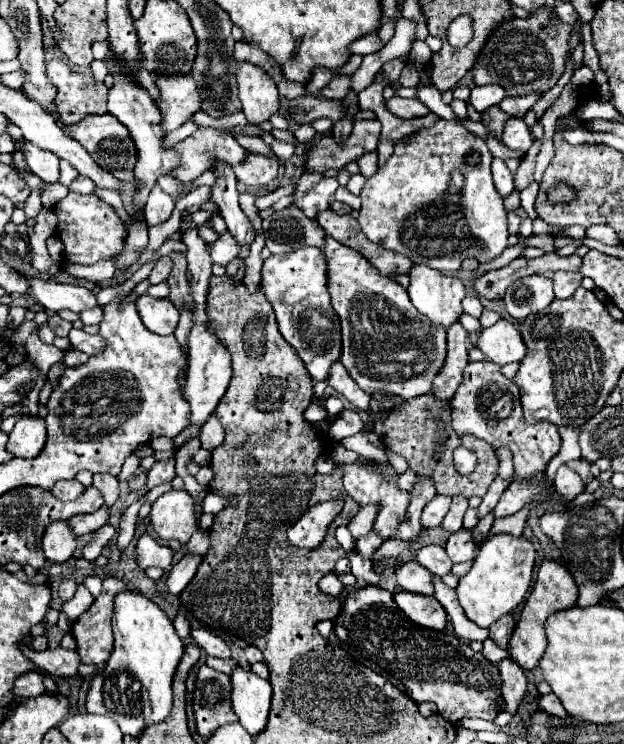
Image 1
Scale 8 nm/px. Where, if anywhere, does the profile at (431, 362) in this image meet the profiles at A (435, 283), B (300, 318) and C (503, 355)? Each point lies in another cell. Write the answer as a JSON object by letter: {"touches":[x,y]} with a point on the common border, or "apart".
{"A":{"touches":[422,313]},"B":{"touches":[331,305]},"C":"apart"}

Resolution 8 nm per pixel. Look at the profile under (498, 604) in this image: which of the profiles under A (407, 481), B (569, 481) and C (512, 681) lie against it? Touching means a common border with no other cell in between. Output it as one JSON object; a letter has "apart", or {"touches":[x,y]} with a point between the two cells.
{"A":"apart","B":"apart","C":"apart"}

